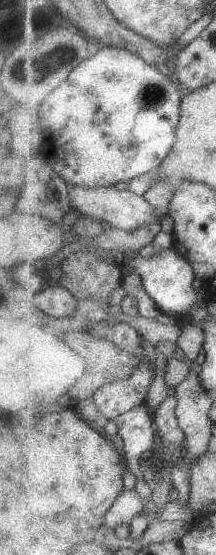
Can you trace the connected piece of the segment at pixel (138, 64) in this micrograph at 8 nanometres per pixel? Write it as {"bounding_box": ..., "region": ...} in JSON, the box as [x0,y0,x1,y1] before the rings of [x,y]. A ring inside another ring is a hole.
{"bounding_box":[26,47,184,187],"region":[[[100,47],[94,56],[81,62],[38,109],[32,109],[38,111],[36,115],[31,111],[26,131],[28,137],[38,137],[38,145],[30,147],[30,155],[41,187],[112,186],[160,168],[175,147],[184,96],[183,86],[172,72],[150,64],[128,48]]]}

